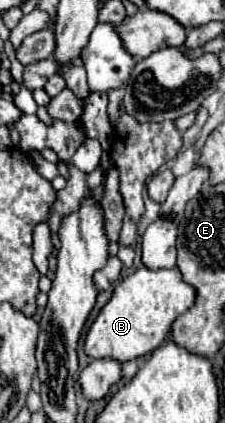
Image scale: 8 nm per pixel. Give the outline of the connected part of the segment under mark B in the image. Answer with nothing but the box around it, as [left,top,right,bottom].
[83,266,195,362]

